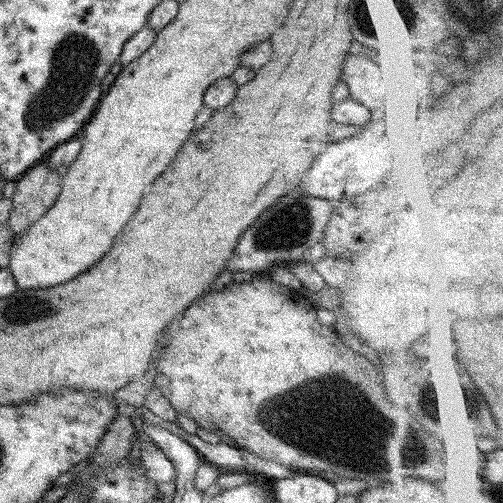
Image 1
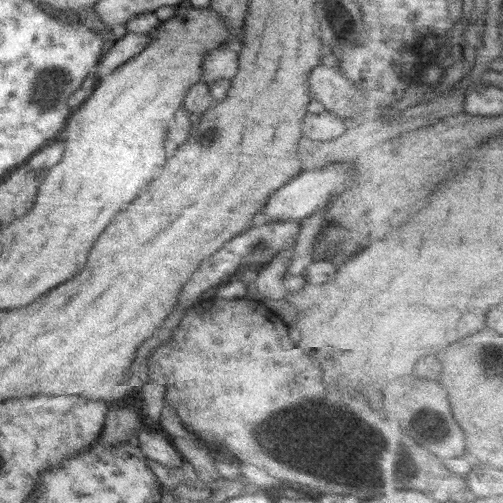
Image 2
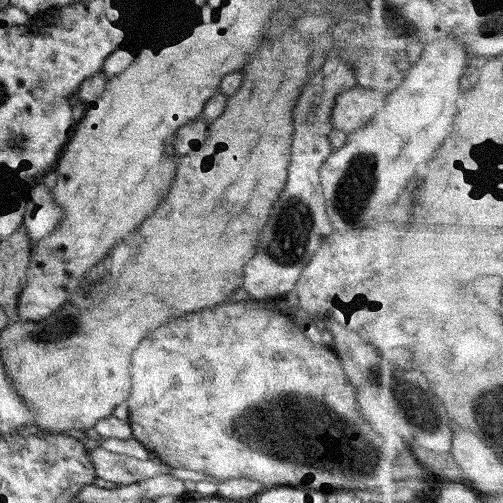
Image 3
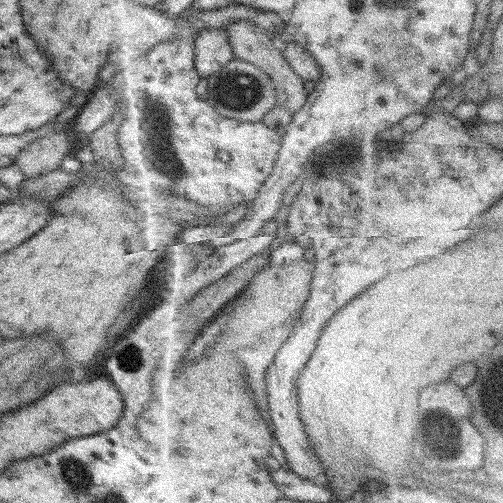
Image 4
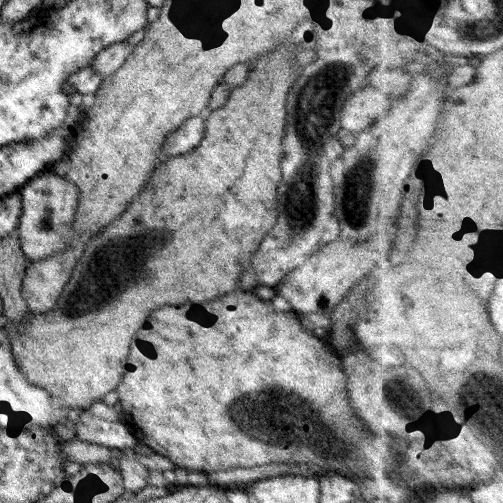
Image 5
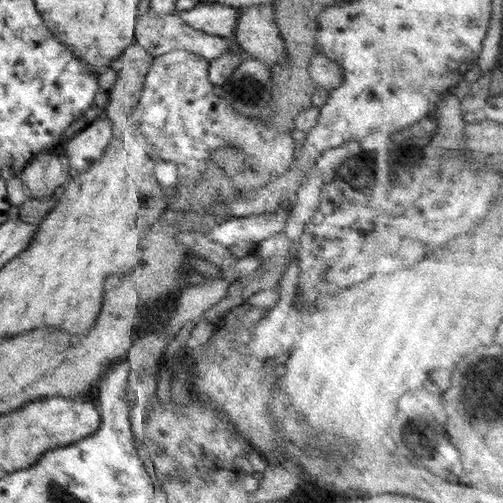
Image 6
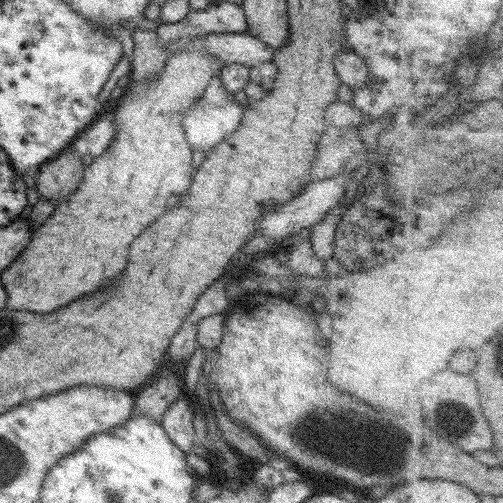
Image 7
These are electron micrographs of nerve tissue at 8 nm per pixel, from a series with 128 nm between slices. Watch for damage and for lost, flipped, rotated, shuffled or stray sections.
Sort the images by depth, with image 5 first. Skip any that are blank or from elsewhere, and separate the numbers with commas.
5, 3, 1, 2, 7, 6, 4

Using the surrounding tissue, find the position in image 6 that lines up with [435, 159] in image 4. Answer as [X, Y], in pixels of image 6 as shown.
[449, 165]

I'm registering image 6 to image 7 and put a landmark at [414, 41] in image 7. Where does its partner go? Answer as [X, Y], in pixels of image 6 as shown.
[396, 53]

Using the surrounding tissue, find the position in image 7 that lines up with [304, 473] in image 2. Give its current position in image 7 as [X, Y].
[328, 465]

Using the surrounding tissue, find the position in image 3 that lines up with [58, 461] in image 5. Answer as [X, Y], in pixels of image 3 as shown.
[66, 474]

